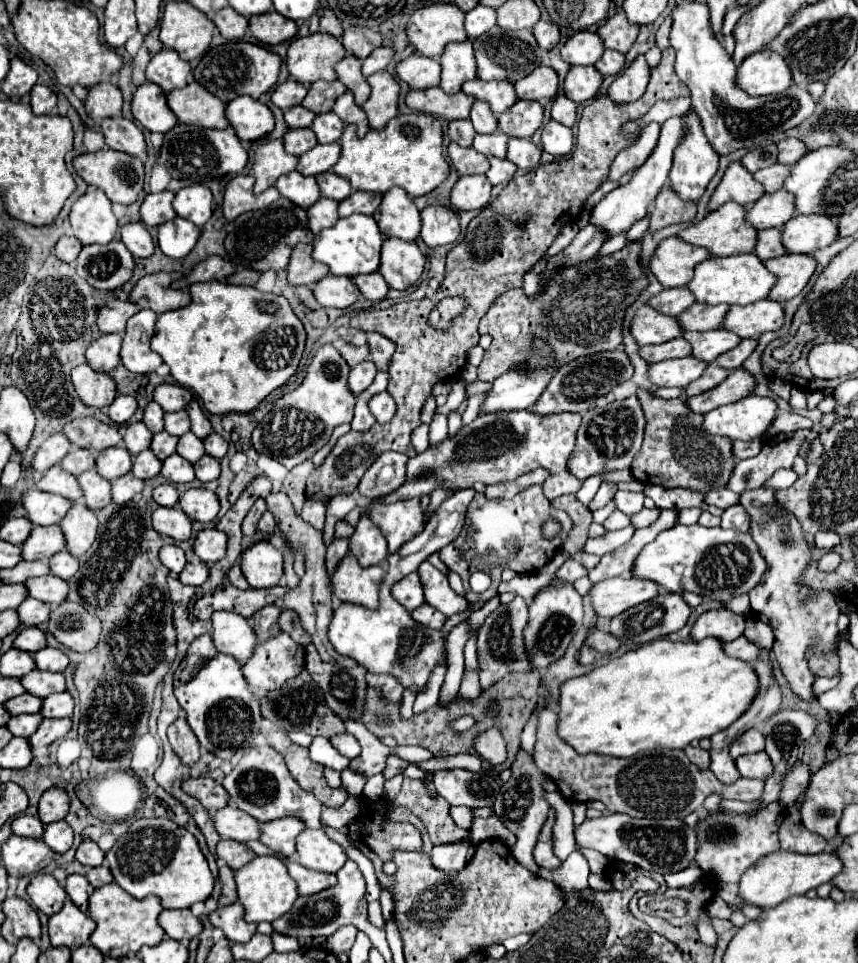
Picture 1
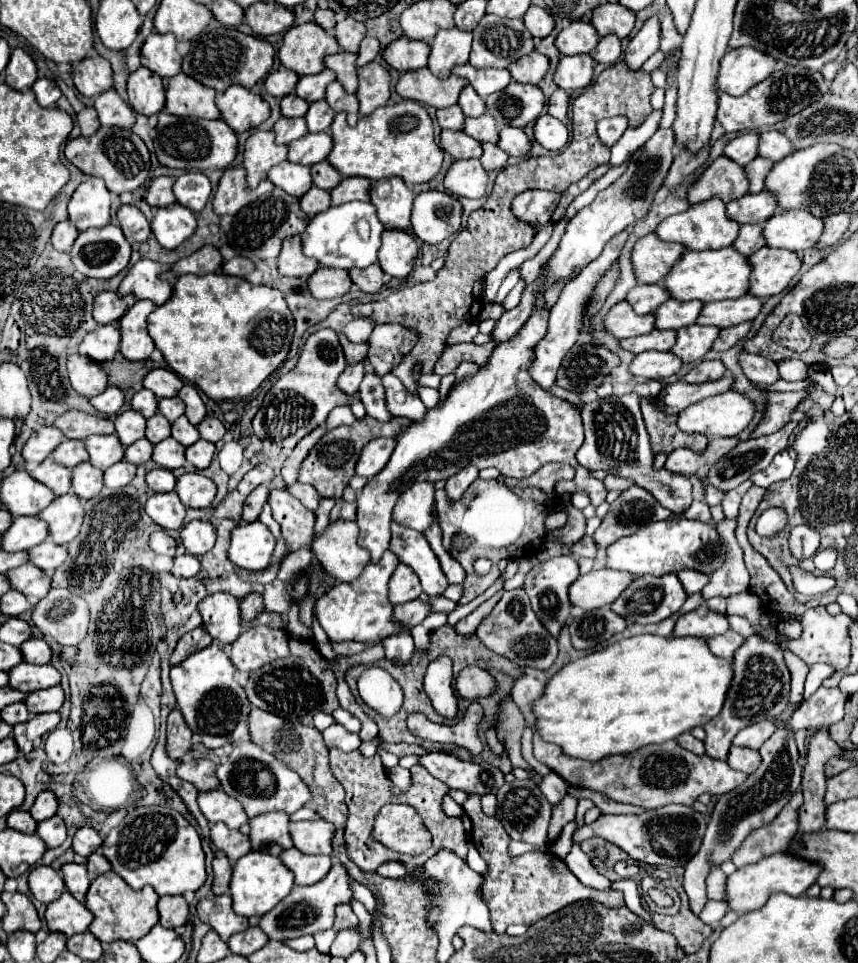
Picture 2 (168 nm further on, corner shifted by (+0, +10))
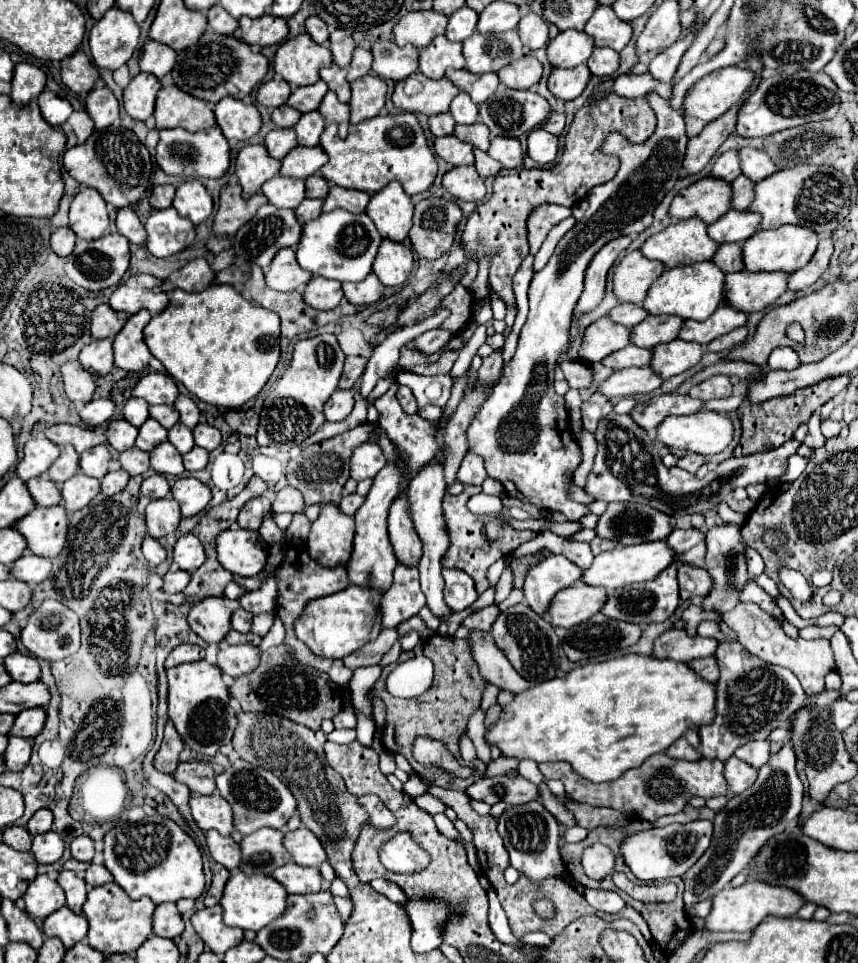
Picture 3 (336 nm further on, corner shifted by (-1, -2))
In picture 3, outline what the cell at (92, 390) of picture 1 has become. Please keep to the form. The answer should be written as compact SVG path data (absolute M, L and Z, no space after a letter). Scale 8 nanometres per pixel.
M70 361L62 365L62 377L64 377L64 389L70 401L78 405L86 405L96 389L94 375L88 373L78 361Z

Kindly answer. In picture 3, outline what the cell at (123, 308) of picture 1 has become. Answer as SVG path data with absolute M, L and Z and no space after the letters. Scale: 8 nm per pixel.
M98 305L92 313L92 337L112 339L126 325L126 321L128 321L126 313L116 313L110 305Z

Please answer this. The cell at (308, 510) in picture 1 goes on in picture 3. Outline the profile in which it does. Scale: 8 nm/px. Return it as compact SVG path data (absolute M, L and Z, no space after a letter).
M284 487L276 493L274 501L272 501L272 509L274 513L304 513L306 505L304 505L304 497L298 489L294 487Z

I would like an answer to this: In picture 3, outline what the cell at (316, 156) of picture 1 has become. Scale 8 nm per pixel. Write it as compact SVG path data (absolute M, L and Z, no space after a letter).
M298 145L282 159L280 175L308 179L310 175L316 175L326 163L328 163L328 155L320 149L320 145L316 147Z

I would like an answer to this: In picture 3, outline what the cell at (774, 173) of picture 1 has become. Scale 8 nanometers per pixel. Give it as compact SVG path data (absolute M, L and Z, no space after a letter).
M740 175L738 179L732 181L732 191L734 191L734 201L732 207L738 211L748 209L748 205L752 205L752 197L754 197L754 181L748 181L748 177Z

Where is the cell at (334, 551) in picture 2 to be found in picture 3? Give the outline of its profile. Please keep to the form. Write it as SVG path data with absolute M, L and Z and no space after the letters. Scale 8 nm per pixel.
M322 505L320 517L312 523L306 541L308 555L320 565L348 565L354 541L354 517L344 515L338 505Z

